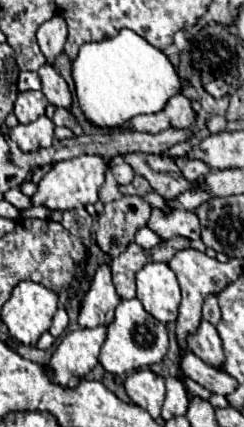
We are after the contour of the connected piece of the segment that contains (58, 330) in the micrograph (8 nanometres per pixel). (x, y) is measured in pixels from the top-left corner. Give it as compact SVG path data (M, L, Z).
M58 308L56 316L54 316L54 320L52 320L52 326L50 326L50 334L58 338L58 336L64 332L66 324L68 324L68 314L66 314L64 308Z

